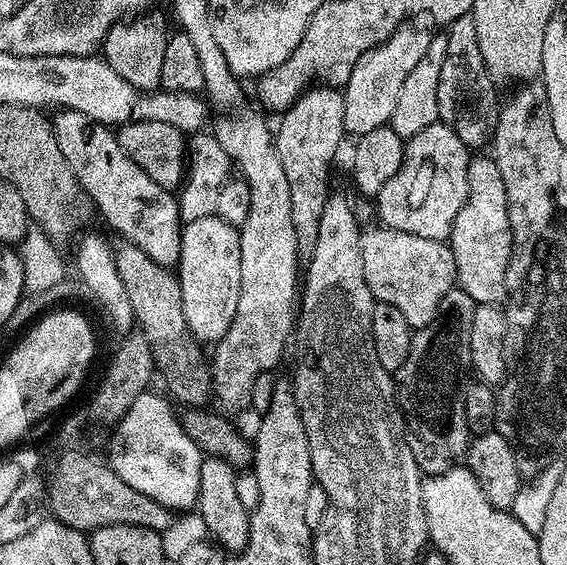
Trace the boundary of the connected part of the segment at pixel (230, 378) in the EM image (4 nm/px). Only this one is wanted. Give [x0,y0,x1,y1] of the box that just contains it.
[211,111,301,411]

